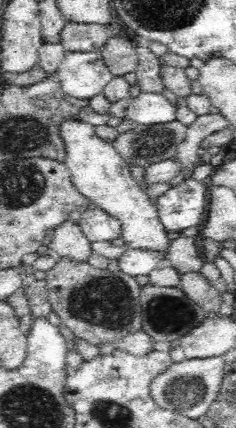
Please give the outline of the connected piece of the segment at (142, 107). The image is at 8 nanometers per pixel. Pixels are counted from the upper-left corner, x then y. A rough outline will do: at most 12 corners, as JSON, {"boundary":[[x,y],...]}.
{"boundary":[[161,93],[141,94],[126,116],[134,124],[176,120],[176,106]]}

